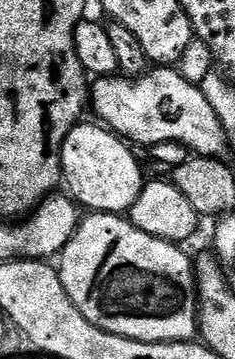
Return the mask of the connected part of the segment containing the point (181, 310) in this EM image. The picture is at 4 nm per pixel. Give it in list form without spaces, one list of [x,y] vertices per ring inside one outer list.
[[[90,212],[79,221],[78,230],[57,259],[56,269],[72,304],[96,328],[137,342],[188,342],[199,333],[200,307],[194,262],[182,250],[181,245],[140,232],[129,217]]]

